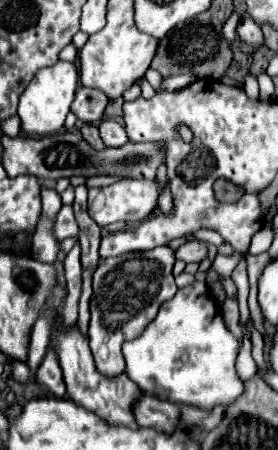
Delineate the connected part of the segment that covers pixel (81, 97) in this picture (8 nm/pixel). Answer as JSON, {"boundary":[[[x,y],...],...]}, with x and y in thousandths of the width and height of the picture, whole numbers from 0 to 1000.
{"boundary":[[[288,191],[281,204],[273,204],[273,218],[259,227],[259,249],[295,267],[295,271],[317,271],[317,276],[338,276],[353,267],[367,267],[367,253],[374,253],[374,240],[388,231],[388,218],[338,200],[338,196],[302,196]]]}

